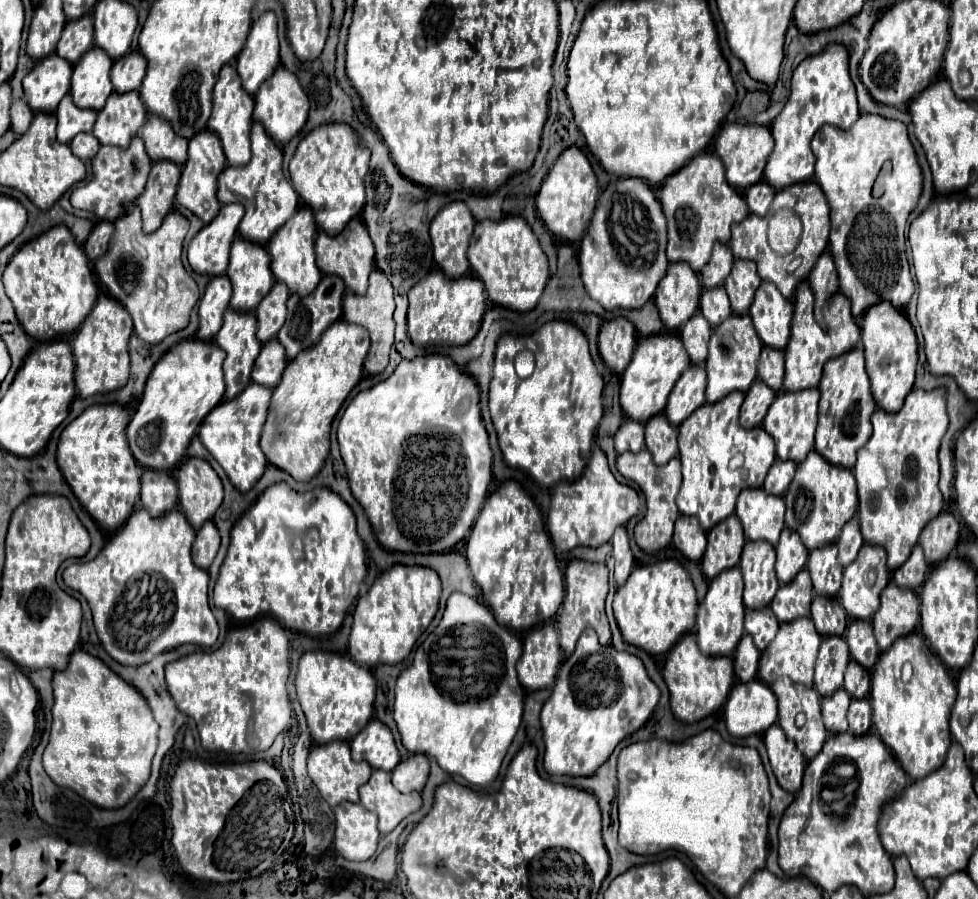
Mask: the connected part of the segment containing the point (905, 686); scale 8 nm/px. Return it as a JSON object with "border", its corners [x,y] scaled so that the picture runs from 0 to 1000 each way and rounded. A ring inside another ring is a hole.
{"border":[[[933,703],[933,705],[926,705],[926,710],[918,710],[918,714],[910,719],[910,723],[898,730],[898,736],[892,743],[890,781],[894,785],[894,808],[898,812],[898,819],[902,821],[902,825],[906,825],[910,836],[918,843],[920,852],[930,861],[933,868],[947,865],[947,861],[961,854],[973,825],[969,805],[971,805],[971,785],[975,785],[975,756],[971,754],[967,741],[953,730],[947,712],[941,705]],[[924,736],[930,736],[935,745],[928,759],[922,756]]]}

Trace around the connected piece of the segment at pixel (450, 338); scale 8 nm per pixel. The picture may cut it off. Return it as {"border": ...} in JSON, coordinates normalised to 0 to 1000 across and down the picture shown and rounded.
{"border":[[[442,300],[431,314],[423,316],[417,325],[417,372],[425,385],[452,383],[468,385],[481,380],[491,367],[493,352],[497,347],[497,323],[493,311],[476,305],[470,309],[458,309],[452,300]]]}

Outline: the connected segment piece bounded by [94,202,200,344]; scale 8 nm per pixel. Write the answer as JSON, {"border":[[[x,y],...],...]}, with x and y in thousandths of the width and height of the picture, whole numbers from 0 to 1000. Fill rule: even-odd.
{"border":[[[137,225],[131,238],[117,245],[112,276],[96,294],[102,314],[110,320],[115,331],[129,340],[137,356],[137,372],[147,380],[162,383],[172,372],[188,365],[204,331],[198,309],[186,294],[186,271],[192,254],[192,242],[182,234],[174,234],[160,258],[147,260],[143,229]]]}

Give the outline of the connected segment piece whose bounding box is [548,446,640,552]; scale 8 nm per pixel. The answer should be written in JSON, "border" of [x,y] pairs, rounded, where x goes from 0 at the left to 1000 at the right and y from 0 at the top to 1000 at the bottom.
{"border":[[[607,496],[595,529],[585,536],[573,536],[566,541],[560,570],[560,592],[566,603],[566,610],[573,614],[581,614],[589,607],[607,610],[622,603],[630,585],[640,583],[646,574],[650,574],[652,565],[654,556],[650,545],[642,538],[634,538],[628,532],[620,505],[611,496]]]}

